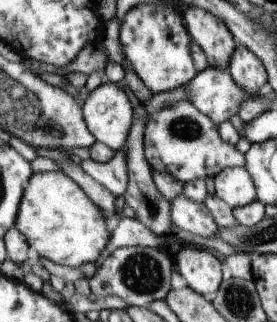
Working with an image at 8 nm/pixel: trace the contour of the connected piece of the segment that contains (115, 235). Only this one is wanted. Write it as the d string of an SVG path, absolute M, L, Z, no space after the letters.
M122 217L111 228L111 241L107 245L107 253L113 253L123 247L139 246L164 248L166 239L159 239L150 227L137 218Z

